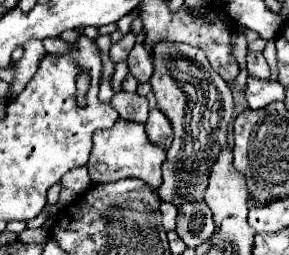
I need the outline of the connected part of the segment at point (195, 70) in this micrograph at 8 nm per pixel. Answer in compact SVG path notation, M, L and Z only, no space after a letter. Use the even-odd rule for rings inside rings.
M158 43L152 49L154 75L150 79L158 109L170 119L174 141L162 167L162 185L158 195L162 201L182 207L190 201L204 201L202 193L208 185L208 171L216 155L228 143L230 123L234 119L234 101L226 81L212 69L202 49L184 43Z

